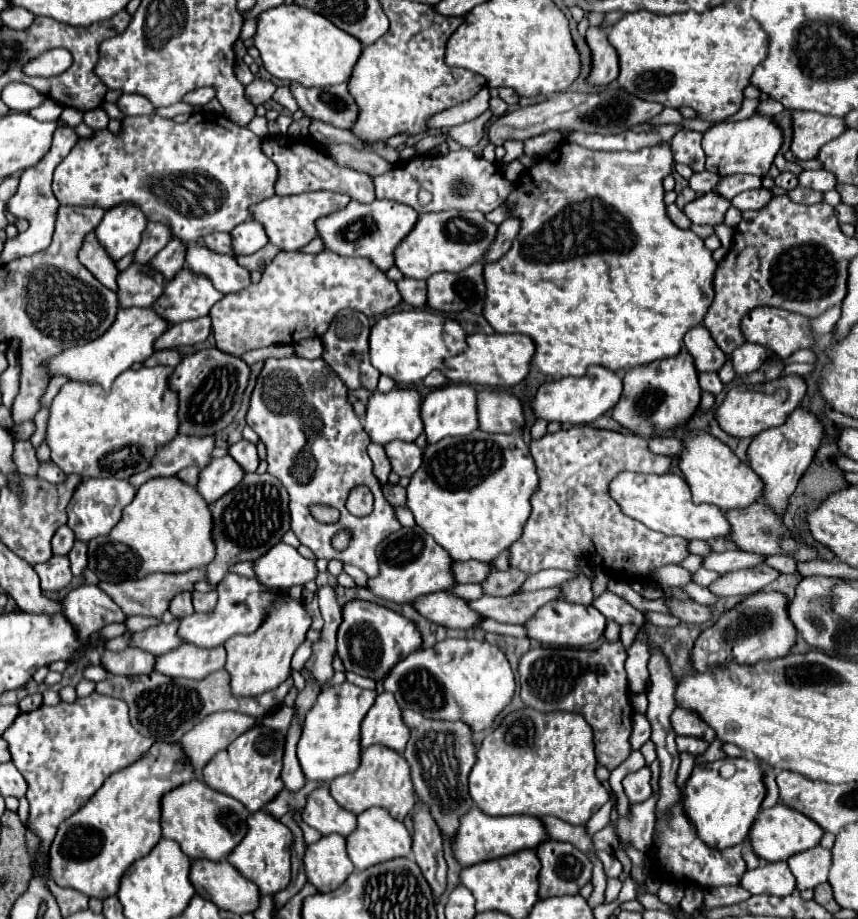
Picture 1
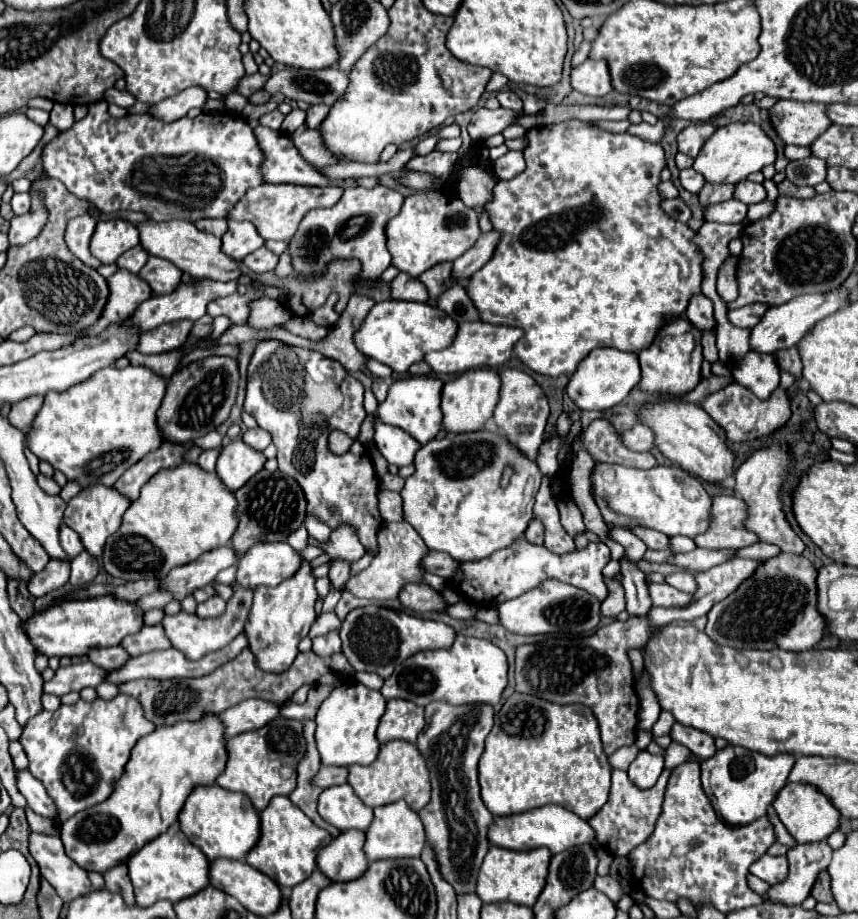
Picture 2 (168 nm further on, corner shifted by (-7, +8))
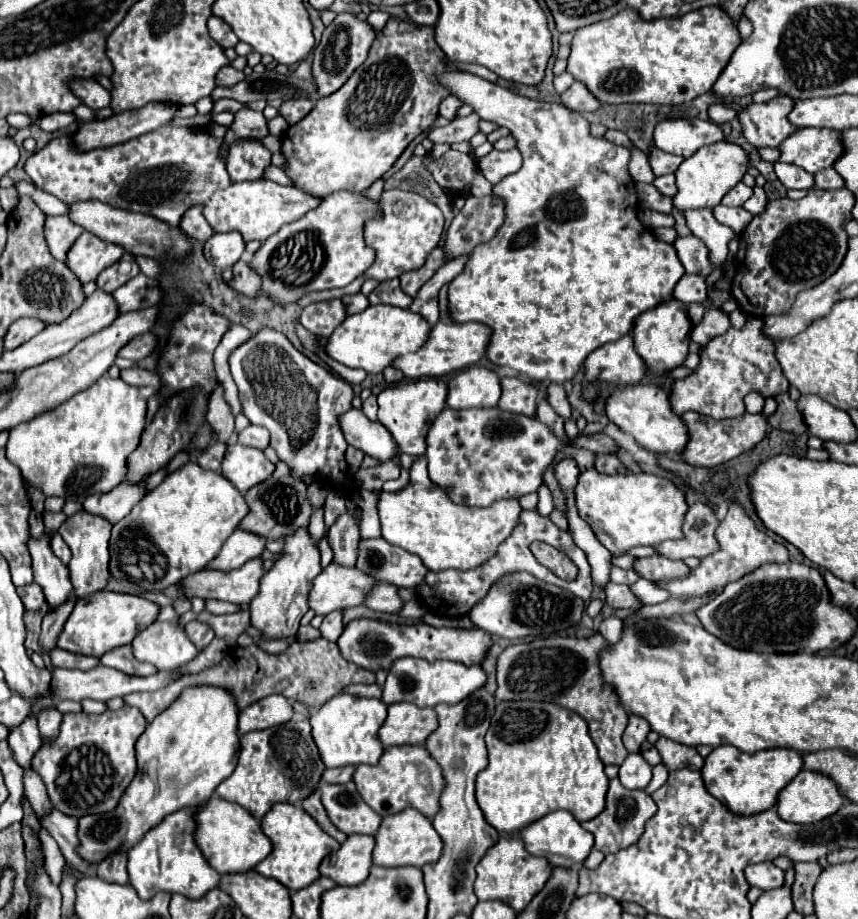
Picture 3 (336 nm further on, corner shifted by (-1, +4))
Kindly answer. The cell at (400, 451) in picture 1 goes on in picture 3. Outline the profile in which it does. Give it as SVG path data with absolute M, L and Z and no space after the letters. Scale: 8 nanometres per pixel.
M349 409L339 421L343 425L347 443L361 449L365 455L379 461L393 461L399 455L391 433L379 421L367 419L359 409Z

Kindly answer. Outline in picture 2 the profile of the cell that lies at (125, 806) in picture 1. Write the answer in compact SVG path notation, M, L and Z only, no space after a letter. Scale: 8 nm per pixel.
M209 713L201 721L179 721L177 725L157 727L133 747L113 795L61 825L61 841L67 855L83 869L99 873L125 863L145 843L165 833L175 823L189 793L199 785L213 785L225 771L225 765L225 725L219 715Z

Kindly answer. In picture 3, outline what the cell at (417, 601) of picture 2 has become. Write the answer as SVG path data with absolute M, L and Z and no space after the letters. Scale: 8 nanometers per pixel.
M379 583L375 587L375 593L371 595L371 599L365 601L365 605L369 609L385 611L385 613L399 613L403 609L399 589L395 585L391 585L391 583Z

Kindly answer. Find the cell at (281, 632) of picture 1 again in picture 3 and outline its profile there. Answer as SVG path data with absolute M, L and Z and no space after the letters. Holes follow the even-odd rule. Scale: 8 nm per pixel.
M297 529L291 539L285 539L285 555L277 559L277 563L263 575L261 581L261 591L259 595L251 601L249 611L251 611L251 625L261 631L261 641L277 641L285 637L293 637L299 627L299 619L309 611L307 597L311 591L311 581L317 577L321 571L319 567L319 549L307 535L307 529ZM289 607L297 607L297 617L293 617L293 623L287 617Z

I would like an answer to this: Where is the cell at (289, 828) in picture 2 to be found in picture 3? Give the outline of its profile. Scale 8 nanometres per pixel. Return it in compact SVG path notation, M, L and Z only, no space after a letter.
M275 803L261 819L261 829L271 839L273 851L255 867L255 871L263 877L279 881L289 891L297 891L313 883L319 877L319 861L339 849L339 843L329 837L299 805L295 807L291 803Z

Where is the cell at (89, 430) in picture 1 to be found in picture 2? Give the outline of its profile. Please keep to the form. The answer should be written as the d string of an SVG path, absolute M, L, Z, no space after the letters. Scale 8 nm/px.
M111 365L109 369L101 369L101 373L89 377L89 381L73 385L63 393L47 393L43 407L35 415L25 437L27 449L31 449L39 461L51 463L53 469L61 471L69 481L79 483L81 489L87 489L89 485L111 487L123 475L123 471L163 443L157 429L157 409L163 401L165 385L167 381L147 367L127 365L125 369L117 369Z

